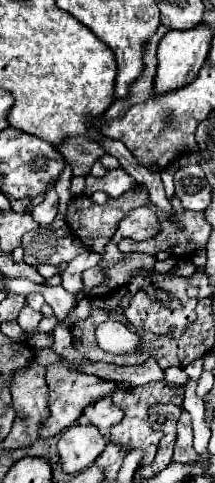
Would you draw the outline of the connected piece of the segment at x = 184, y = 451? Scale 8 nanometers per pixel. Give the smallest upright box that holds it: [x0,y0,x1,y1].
[173,414,199,464]

